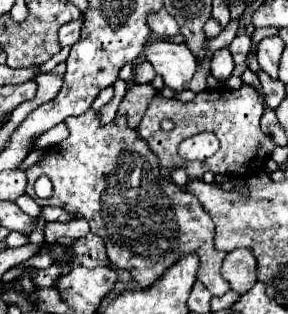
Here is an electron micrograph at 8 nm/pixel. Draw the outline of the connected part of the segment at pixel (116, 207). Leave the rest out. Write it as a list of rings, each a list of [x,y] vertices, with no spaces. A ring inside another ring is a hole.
[[[87,109],[79,117],[67,117],[65,125],[69,129],[69,137],[63,139],[59,145],[49,147],[41,161],[29,167],[27,173],[27,193],[43,207],[63,207],[67,211],[77,211],[79,217],[85,217],[91,225],[91,233],[105,239],[107,255],[111,263],[119,269],[127,269],[139,287],[153,283],[171,263],[175,263],[183,253],[195,251],[201,257],[201,265],[197,271],[197,279],[209,287],[213,295],[223,295],[229,291],[227,281],[221,275],[221,265],[225,259],[225,251],[215,249],[215,223],[211,215],[203,209],[193,193],[185,193],[177,187],[169,177],[163,177],[159,171],[159,157],[149,149],[147,141],[139,137],[135,129],[127,125],[125,117],[115,117],[111,123],[101,123],[101,115],[97,109]],[[39,175],[47,175],[53,181],[53,195],[49,199],[39,199],[33,191],[33,185]]]

